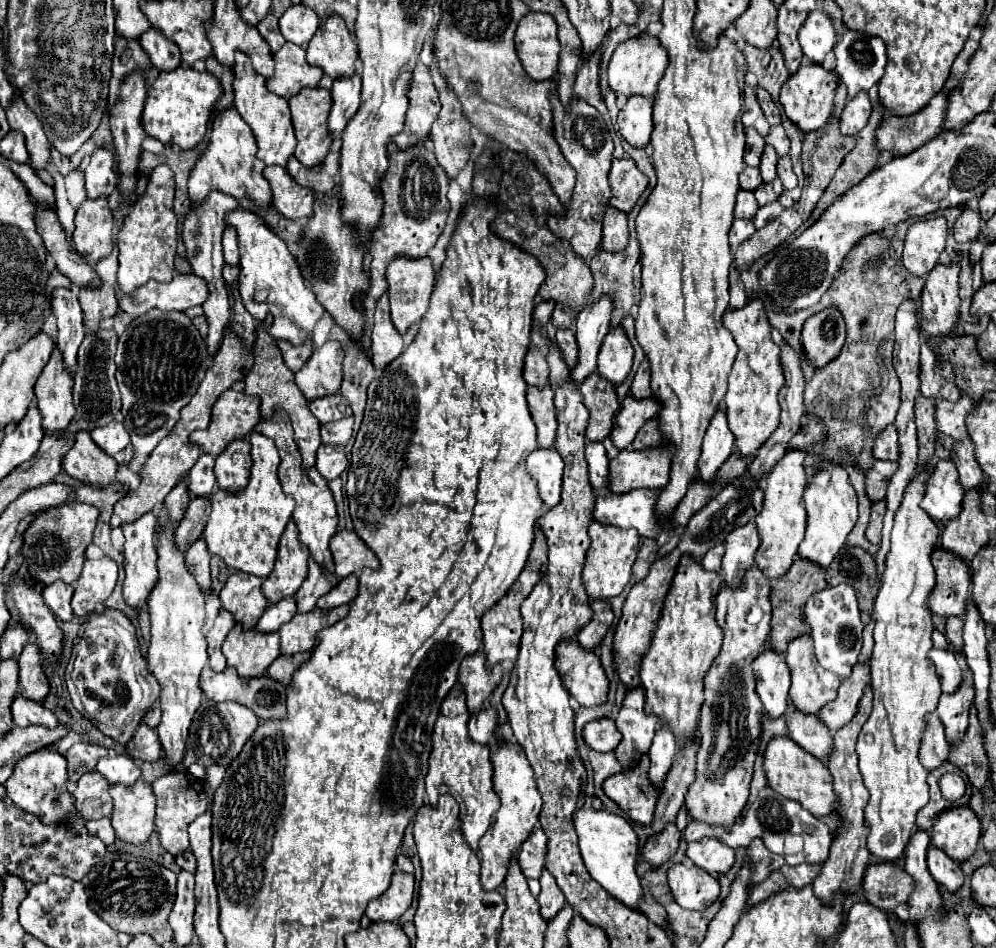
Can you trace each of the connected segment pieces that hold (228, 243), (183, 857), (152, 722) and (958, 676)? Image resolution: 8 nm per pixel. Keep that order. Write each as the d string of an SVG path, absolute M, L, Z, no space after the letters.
M231 225L223 233L223 255L225 255L227 265L239 265L237 237L235 237L235 229L231 229Z
M185 849L183 853L179 853L179 857L177 857L177 865L181 867L181 869L185 869L185 871L195 871L195 855L189 851L189 849Z
M155 703L155 705L151 705L151 709L147 711L147 715L143 717L143 723L147 723L151 729L157 729L159 719L161 719L161 709L159 709L159 703Z
M931 649L929 659L937 667L937 675L941 679L943 693L955 693L955 689L959 689L959 685L963 683L963 669L957 661L957 655L953 651Z

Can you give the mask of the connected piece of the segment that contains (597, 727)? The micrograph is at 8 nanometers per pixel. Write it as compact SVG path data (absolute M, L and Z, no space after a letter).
M597 719L587 723L583 737L595 751L615 751L615 745L621 741L613 719Z

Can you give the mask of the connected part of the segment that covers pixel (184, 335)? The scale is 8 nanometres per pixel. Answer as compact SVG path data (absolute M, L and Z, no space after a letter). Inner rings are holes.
M151 309L133 319L119 337L115 363L117 385L123 399L123 425L133 445L133 459L127 463L127 469L141 475L147 457L175 427L179 411L191 401L203 381L209 369L209 353L203 337L183 311L163 313L161 309Z

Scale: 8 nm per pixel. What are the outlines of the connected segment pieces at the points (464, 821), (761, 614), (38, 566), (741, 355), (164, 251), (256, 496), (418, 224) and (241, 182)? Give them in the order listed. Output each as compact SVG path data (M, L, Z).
M459 683L453 685L449 695L441 705L441 713L437 717L433 729L433 751L429 757L429 773L425 777L429 803L435 807L441 795L451 795L461 807L461 831L465 841L473 851L479 851L479 839L489 829L495 809L499 809L499 795L491 785L493 765L489 759L489 747L471 741L467 733L467 705L463 701L463 687Z
M753 523L733 529L725 539L721 569L725 583L731 587L723 585L717 595L717 625L723 629L723 645L705 675L705 703L699 717L699 731L703 741L697 751L695 781L691 783L685 797L685 805L693 821L719 825L725 829L735 825L737 817L747 805L753 761L761 735L763 707L755 691L751 663L765 649L765 641L769 637L771 585L761 569L753 565L757 547L759 535Z
M65 503L57 509L49 509L37 515L37 519L25 531L25 543L21 553L25 559L27 571L33 579L39 579L43 585L47 585L43 589L43 599L61 621L71 621L75 617L69 605L73 597L73 585L67 585L67 583L75 583L79 579L83 561L85 561L85 549L91 543L97 517L99 517L99 511L93 505Z
M751 299L741 309L729 309L723 315L723 325L733 333L739 345L737 359L729 373L729 387L725 395L729 429L735 435L735 443L743 455L755 453L779 425L779 389L785 385L783 367L779 365L781 347L771 341L771 325L765 313L765 305L759 299Z
M159 165L149 177L145 195L129 207L129 213L123 221L123 229L117 235L119 245L119 287L125 293L135 293L139 285L147 281L167 283L175 275L173 259L177 247L177 215L173 213L173 193L175 179L169 167Z
M257 431L249 435L249 443L253 457L251 481L247 489L237 495L227 491L217 491L211 497L213 511L205 525L203 539L207 541L207 549L219 555L229 567L243 573L253 573L257 577L267 577L275 565L279 537L283 535L291 519L295 501L281 491L281 483L277 477L279 453L275 449L275 443Z
M423 143L405 151L393 151L389 155L389 171L381 179L381 193L385 201L383 217L369 245L369 251L373 255L371 287L367 291L369 299L377 301L387 291L385 271L393 259L397 257L421 259L437 243L449 215L447 189L449 189L447 173L443 173L443 167L435 161L435 155L427 151Z
M227 109L217 115L213 123L211 141L205 153L199 157L195 169L189 177L189 197L207 197L211 189L219 189L219 193L233 195L243 209L249 211L267 211L271 207L271 189L269 181L263 177L263 161L257 159L257 145L255 135L251 133L249 125L239 117L235 109Z

